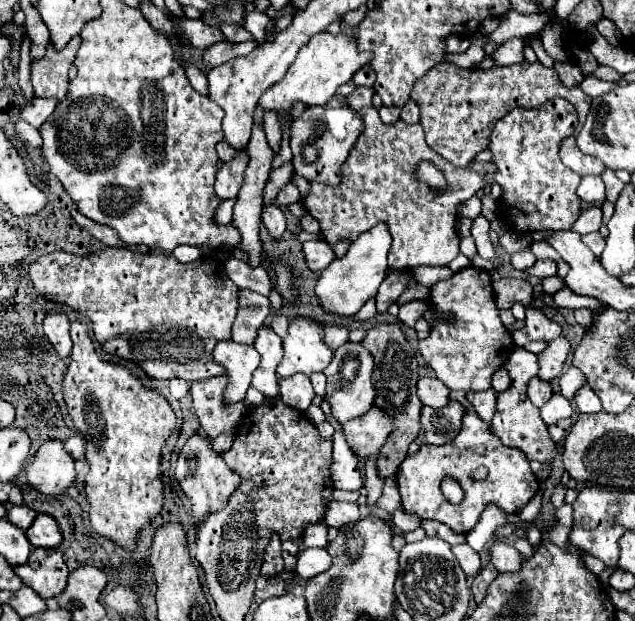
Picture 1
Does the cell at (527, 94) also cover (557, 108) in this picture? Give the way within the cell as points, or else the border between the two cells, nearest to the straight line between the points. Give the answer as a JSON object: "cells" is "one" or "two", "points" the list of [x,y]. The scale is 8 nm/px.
{"cells":"two","points":[[488,148],[492,129],[495,129],[496,123],[516,107],[539,109],[552,99],[566,99],[566,101],[572,103],[577,111],[577,127]]}

